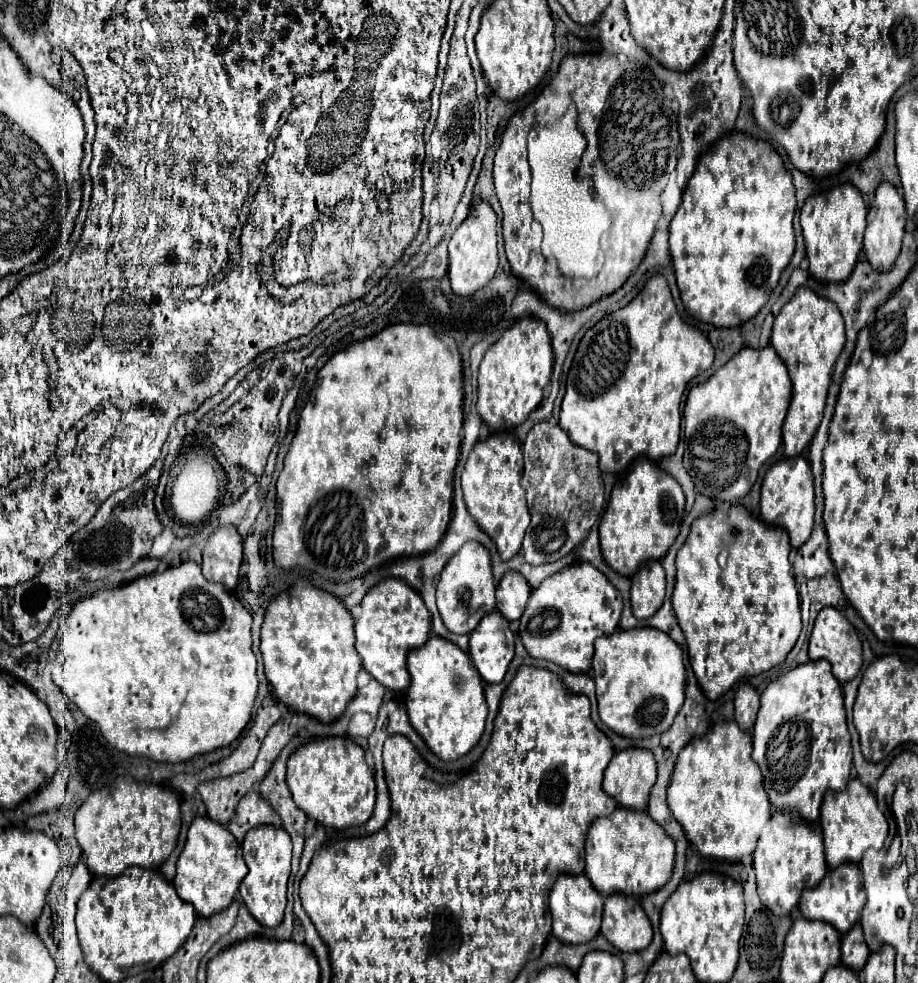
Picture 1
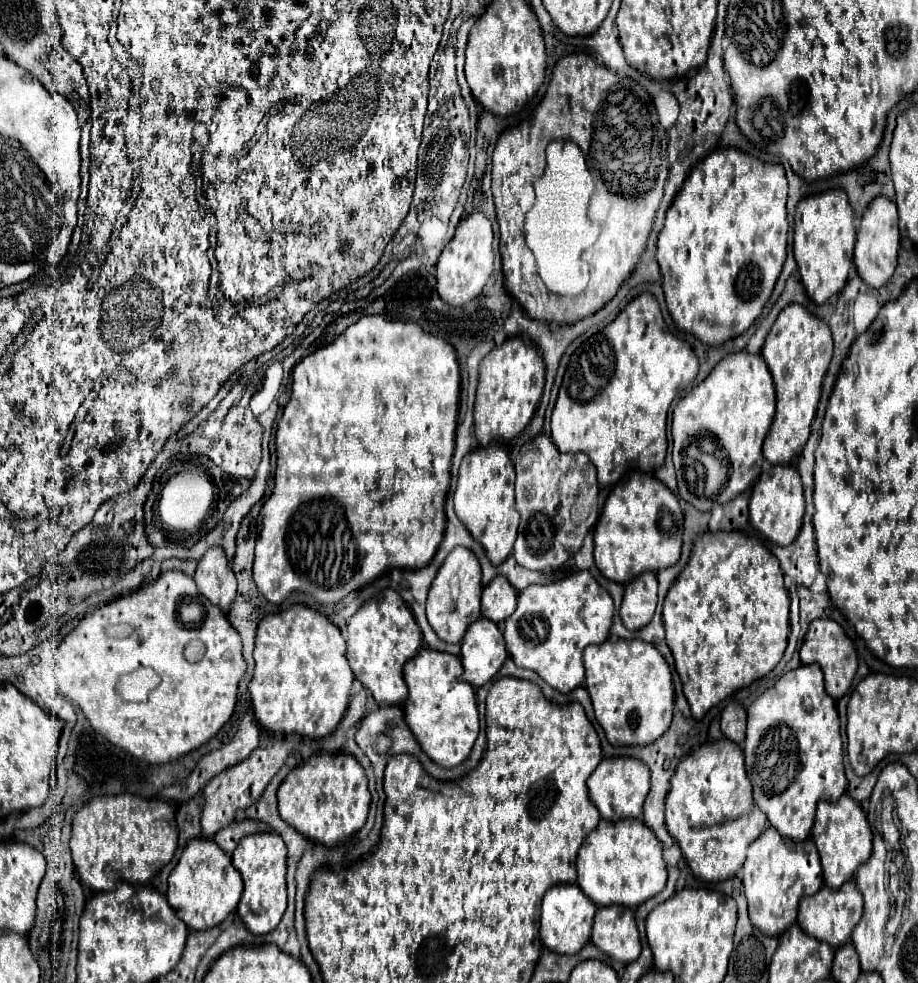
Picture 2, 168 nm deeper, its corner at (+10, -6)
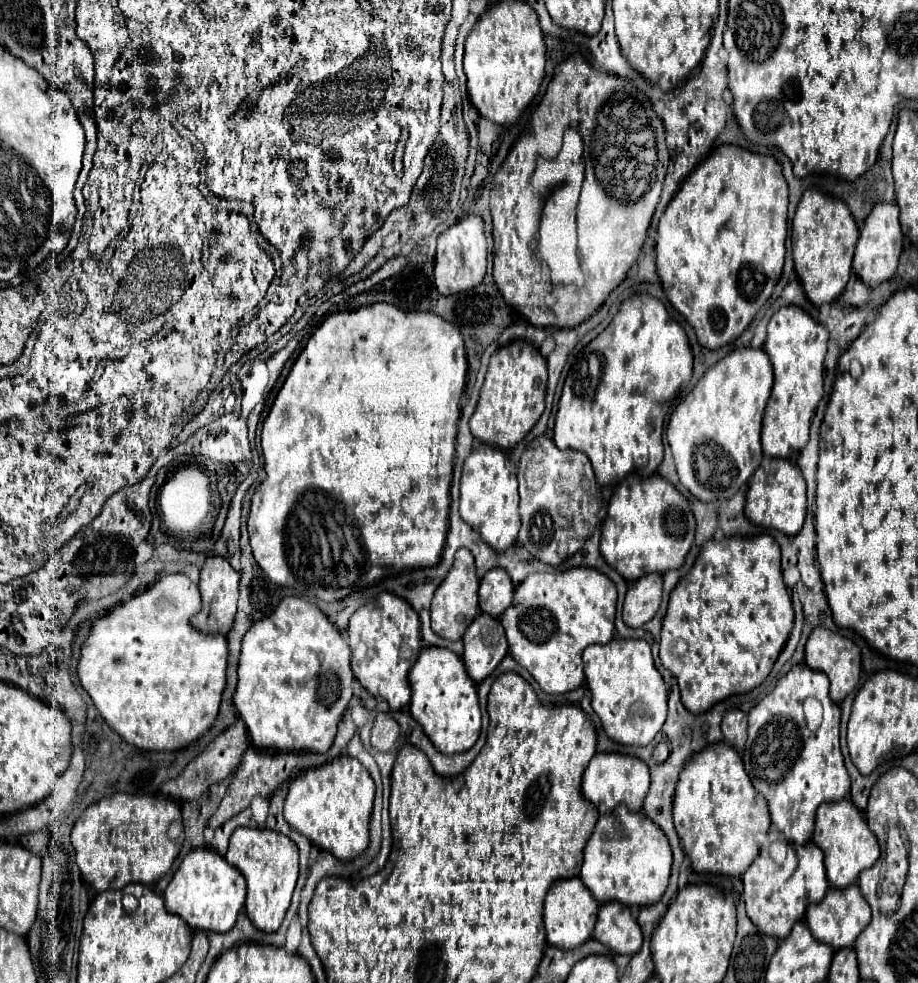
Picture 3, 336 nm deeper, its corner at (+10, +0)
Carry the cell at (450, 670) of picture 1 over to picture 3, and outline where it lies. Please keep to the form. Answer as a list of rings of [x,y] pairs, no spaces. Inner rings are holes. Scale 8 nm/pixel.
[[[426,647],[418,661],[412,665],[410,673],[412,717],[422,725],[424,733],[434,741],[440,753],[466,753],[480,735],[480,707],[476,695],[476,683],[468,677],[462,659],[450,649]]]

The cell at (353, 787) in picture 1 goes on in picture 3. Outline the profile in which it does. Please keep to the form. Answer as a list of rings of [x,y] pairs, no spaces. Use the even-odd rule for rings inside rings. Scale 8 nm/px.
[[[338,757],[322,767],[314,767],[298,775],[286,795],[284,819],[294,831],[308,837],[314,845],[350,861],[360,857],[370,845],[370,813],[374,801],[374,781],[368,769],[354,757]]]

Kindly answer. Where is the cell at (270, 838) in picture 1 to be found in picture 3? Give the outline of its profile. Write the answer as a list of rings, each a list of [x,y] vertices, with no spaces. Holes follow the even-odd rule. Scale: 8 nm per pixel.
[[[240,827],[230,837],[226,861],[234,865],[248,883],[246,913],[256,929],[276,931],[290,907],[292,891],[298,879],[298,847],[282,833],[270,829]]]

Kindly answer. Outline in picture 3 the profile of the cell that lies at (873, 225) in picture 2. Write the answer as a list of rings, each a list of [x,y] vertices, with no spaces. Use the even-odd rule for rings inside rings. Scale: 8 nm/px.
[[[880,203],[870,211],[870,215],[866,217],[860,229],[860,239],[856,243],[854,265],[852,265],[854,273],[868,287],[878,287],[882,281],[888,281],[896,273],[900,253],[902,253],[902,229],[898,221],[898,205]]]

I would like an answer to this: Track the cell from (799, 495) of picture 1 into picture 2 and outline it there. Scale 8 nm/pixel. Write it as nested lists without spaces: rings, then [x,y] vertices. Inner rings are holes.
[[[768,465],[760,481],[752,489],[750,497],[750,523],[756,531],[760,531],[766,539],[770,539],[774,545],[788,547],[802,525],[804,515],[804,495],[802,495],[802,483],[798,479],[798,471],[790,465]]]

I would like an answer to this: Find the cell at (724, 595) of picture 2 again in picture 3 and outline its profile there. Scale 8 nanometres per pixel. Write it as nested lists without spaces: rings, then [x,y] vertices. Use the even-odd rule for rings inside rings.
[[[760,535],[760,537],[724,537],[722,541],[710,539],[706,541],[706,545],[702,547],[694,567],[690,569],[690,573],[680,579],[680,583],[676,585],[676,589],[670,595],[670,603],[668,603],[668,611],[666,617],[662,621],[662,641],[660,641],[660,659],[662,665],[672,671],[672,675],[678,681],[680,687],[680,695],[682,695],[682,703],[686,705],[686,709],[690,709],[690,713],[704,713],[708,711],[714,703],[724,701],[730,695],[740,695],[740,693],[750,693],[754,687],[758,687],[770,673],[774,661],[778,659],[784,643],[790,637],[790,631],[794,627],[794,607],[792,607],[792,599],[790,599],[790,591],[782,581],[782,569],[780,569],[780,547],[778,543],[770,537],[770,535]]]

